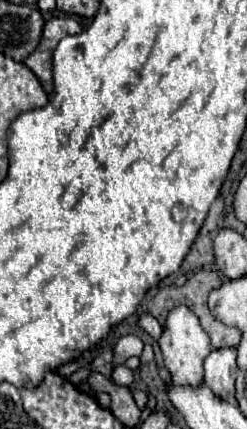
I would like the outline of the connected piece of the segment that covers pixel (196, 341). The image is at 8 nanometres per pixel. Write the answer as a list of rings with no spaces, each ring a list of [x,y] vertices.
[[[173,307],[167,315],[167,323],[163,327],[163,333],[159,337],[159,347],[163,351],[165,367],[171,373],[171,379],[175,385],[199,385],[203,379],[203,359],[211,351],[211,341],[207,339],[207,333],[203,331],[199,317],[189,307]]]

